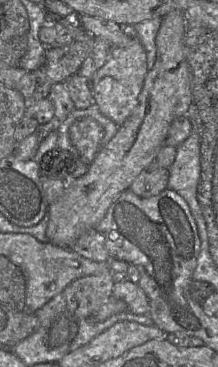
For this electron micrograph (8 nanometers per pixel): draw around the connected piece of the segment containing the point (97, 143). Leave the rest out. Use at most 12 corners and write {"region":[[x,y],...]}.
{"region":[[91,117],[69,127],[80,159],[91,164],[100,150],[103,129]]}

